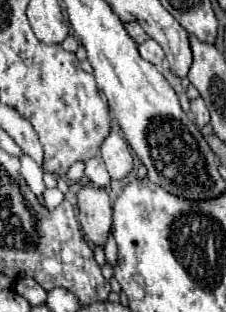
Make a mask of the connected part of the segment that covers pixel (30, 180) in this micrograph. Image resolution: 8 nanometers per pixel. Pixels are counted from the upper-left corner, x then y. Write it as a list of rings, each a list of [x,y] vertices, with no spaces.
[[[22,155],[20,157],[20,173],[22,177],[26,179],[28,187],[32,189],[32,193],[36,193],[36,197],[42,201],[42,191],[46,189],[44,187],[44,181],[42,181],[42,169],[28,157],[28,155]]]

